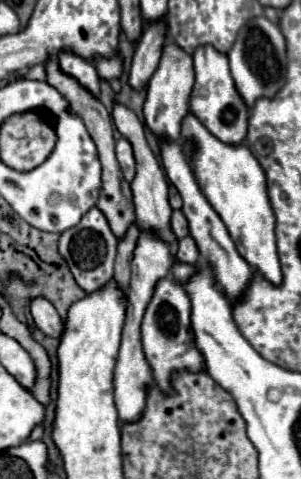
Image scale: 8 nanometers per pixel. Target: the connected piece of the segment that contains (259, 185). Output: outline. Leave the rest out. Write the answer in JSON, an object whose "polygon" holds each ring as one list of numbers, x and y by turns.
{"polygon":[[188,113,182,119,182,139,192,141,192,167,198,179,198,185,210,205,216,209,220,219,230,231,232,241,236,243,238,253,252,265,254,271,260,271,270,283,282,283,282,271,276,251,276,235,274,235,274,211,270,207,270,199,266,193,266,177,264,169,256,157,252,157,250,149,244,143,228,145,214,137,194,113]]}

